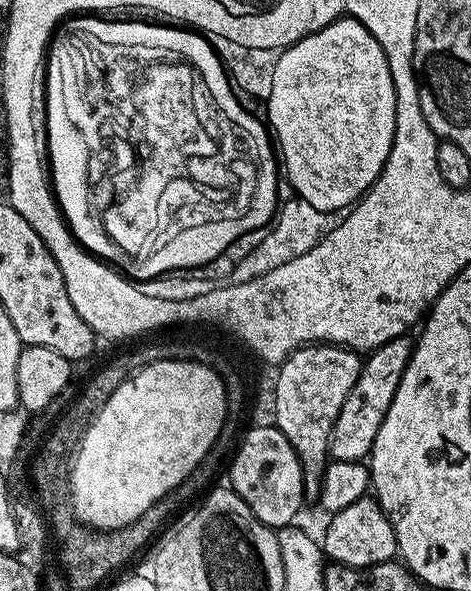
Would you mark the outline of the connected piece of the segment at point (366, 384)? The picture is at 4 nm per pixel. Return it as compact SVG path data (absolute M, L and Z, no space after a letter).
M407 335L399 336L367 353L360 365L358 382L354 382L354 390L350 390L346 402L342 402L342 410L334 422L331 459L363 461L371 453L374 438L378 438L378 426L382 426L382 418L386 418L390 402L394 402L398 382L402 382L402 374L406 374L406 366L412 357L414 344L408 339Z

